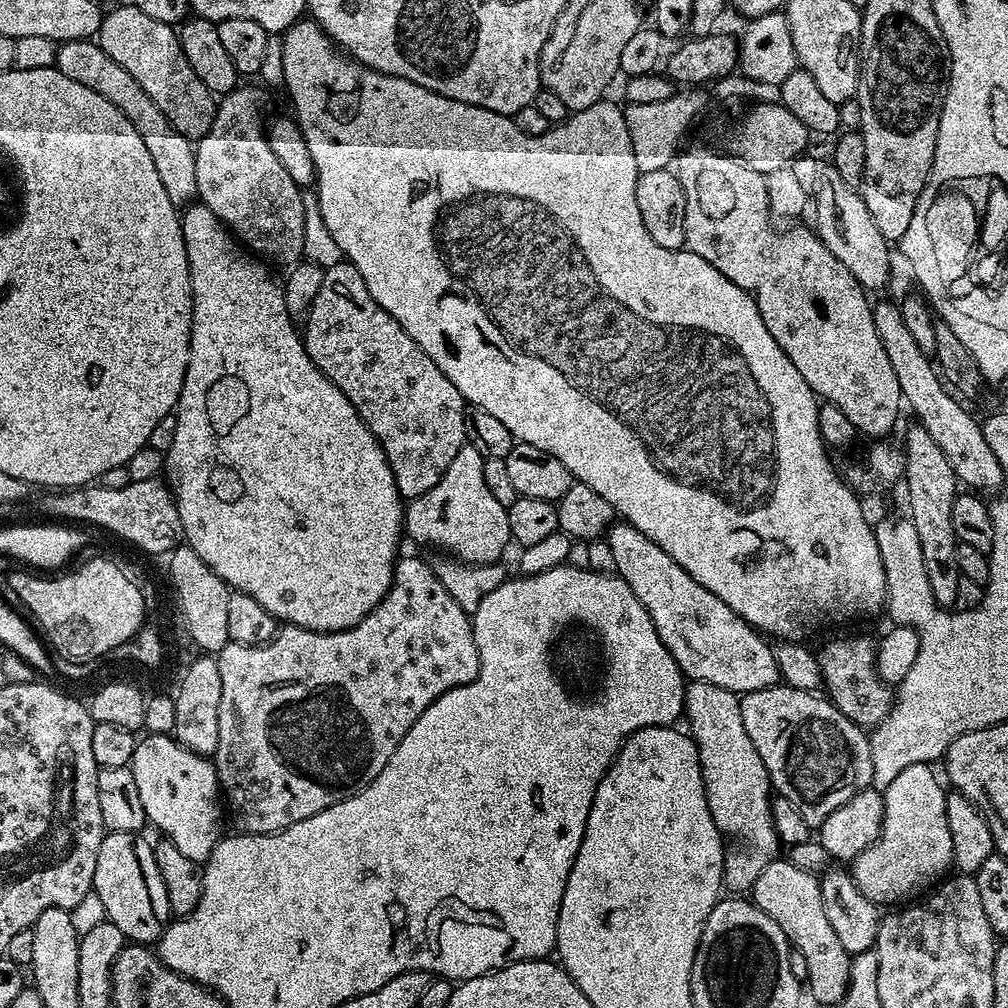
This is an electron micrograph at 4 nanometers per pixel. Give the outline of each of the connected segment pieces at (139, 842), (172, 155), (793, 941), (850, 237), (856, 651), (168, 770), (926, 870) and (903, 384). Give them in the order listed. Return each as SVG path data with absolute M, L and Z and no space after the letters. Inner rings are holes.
M108 832L98 850L98 866L94 866L92 887L102 898L108 915L107 923L118 926L125 941L152 946L170 923L166 886L158 870L158 862L144 834Z
M87 38L80 40L65 40L57 47L56 62L54 65L60 73L66 75L82 86L87 86L95 93L100 93L108 102L117 106L126 118L130 119L134 130L142 137L142 142L146 145L146 150L150 153L150 158L157 167L158 178L162 181L162 186L166 189L166 194L170 197L170 202L176 209L180 210L195 201L197 197L197 160L193 141L179 134L173 128L162 110L154 105L146 90L138 85L133 77L122 66L110 58L108 54L101 50L99 43L95 39Z
M786 858L771 860L758 874L758 882L750 889L752 903L758 905L786 934L789 945L795 946L806 958L806 988L819 1002L839 1005L844 999L850 982L850 966L852 956L842 946L838 934L830 927L826 918L826 906L822 906L822 890L820 881L815 875L806 870L798 870Z
M833 188L820 190L814 196L814 208L816 204L816 224L814 231L821 242L854 274L854 278L860 283L861 288L875 294L879 288L888 288L890 278L890 241L884 237L882 230L870 218L870 210L866 210L866 202L859 192L854 196L836 196Z
M840 636L818 652L820 678L827 699L839 712L846 714L846 718L861 726L880 724L891 710L894 699L893 689L876 669L877 651L877 645L868 636Z
M148 734L137 743L130 767L134 774L134 783L138 785L138 795L142 797L147 823L153 824L160 831L159 835L163 839L174 842L174 846L178 846L178 851L186 854L186 858L197 862L207 860L216 843L222 839L222 831L220 832L222 793L220 780L216 776L215 763L209 757L191 752L171 735Z
M932 764L906 766L906 770L902 770L902 774L882 790L884 817L880 836L850 862L852 880L858 890L878 906L896 906L907 901L912 898L907 896L922 891L931 880L939 881L952 868L950 822L946 822L946 788L941 777L936 777L932 770Z
M886 298L886 300L884 300L884 301L882 301L882 302L881 302L881 304L878 304L878 302L876 302L876 303L873 303L873 304L872 304L872 316L873 316L873 317L874 317L874 319L875 319L875 320L876 320L876 321L878 321L878 322L880 322L880 323L877 323L877 325L876 325L876 329L877 329L877 330L878 330L878 338L882 338L882 346L883 346L883 347L884 347L884 349L885 349L885 350L886 350L886 358L890 358L890 366L894 366L894 374L898 374L898 386L899 386L899 387L900 387L900 394L901 394L901 397L903 397L903 399L904 399L904 400L905 400L905 401L906 401L906 404L907 404L907 407L908 407L908 404L909 404L909 406L910 406L910 407L912 407L912 412L913 412L913 414L914 414L914 415L916 415L916 416L917 416L917 418L918 418L918 419L920 419L920 420L917 420L917 421L918 421L918 424L919 424L919 427L922 427L922 428L925 428L925 429L926 429L926 430L927 430L927 432L928 432L928 433L929 433L929 434L930 434L930 438L934 438L934 442L938 442L938 446L942 446L942 454L946 454L946 462L950 462L950 466L951 466L951 467L952 467L952 469L953 469L953 470L954 470L954 474L955 474L955 475L956 475L956 478L957 478L957 481L959 481L959 483L960 483L960 484L961 484L961 485L963 485L963 487L964 487L964 484L965 484L965 486L966 486L966 487L968 487L968 488L965 488L965 489L968 489L968 490L975 490L975 491L976 491L976 492L977 492L977 493L980 493L980 494L985 494L985 493L984 493L984 492L992 492L992 491L994 491L994 490L995 490L995 488L1000 488L1000 487L1002 487L1002 486L1003 486L1003 484L1004 484L1004 480L1006 480L1006 473L1004 473L1004 471L1003 471L1003 470L1002 470L1002 466L998 466L998 458L994 458L994 450L990 450L990 446L989 446L989 445L988 445L988 443L987 443L987 442L986 442L986 438L985 438L985 437L984 437L984 430L983 430L983 427L982 427L982 424L981 424L981 421L980 421L980 420L979 420L979 419L977 419L977 420L975 420L975 418L974 418L974 417L972 417L972 416L971 416L971 414L970 414L970 413L968 413L968 412L967 412L967 410L966 410L966 409L964 409L964 408L963 408L963 406L962 406L962 405L964 405L964 404L963 404L963 403L961 403L961 401L960 401L960 400L959 400L959 399L957 399L957 397L956 397L956 396L955 396L955 395L953 395L953 393L952 393L952 392L951 392L951 391L949 391L949 389L948 389L948 388L947 388L947 387L946 387L946 384L945 384L945 381L944 381L944 380L943 380L943 379L942 379L942 376L941 376L941 373L940 373L940 372L939 372L939 371L937 371L937 369L936 369L936 368L935 368L935 367L934 367L934 364L933 364L933 361L932 361L932 360L931 360L931 359L930 359L930 358L929 358L929 357L928 357L928 356L927 356L927 355L926 355L926 354L922 354L922 350L921 350L921 348L920 348L920 347L919 347L919 346L918 346L918 342L914 342L914 338L913 338L913 337L912 337L912 335L911 335L911 334L910 334L910 329L908 329L908 328L907 328L907 326L906 326L906 322L905 322L905 321L904 321L904 315L903 315L903 314L901 314L901 312L900 312L900 306L899 306L899 303L896 303L896 302L893 302L893 301L892 301L892 300L891 300L891 299L888 299L888 298ZM884 312L889 312L889 314L890 314L890 315L892 315L892 320L893 320L893 322L894 322L894 323L896 323L896 324L884 324L884 322L880 322L880 321L883 321L883 316L884 316Z

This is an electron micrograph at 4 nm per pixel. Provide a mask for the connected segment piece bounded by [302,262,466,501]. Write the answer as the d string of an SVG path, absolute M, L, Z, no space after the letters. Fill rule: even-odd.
M341 262L325 271L322 288L309 307L306 321L308 325L302 328L306 354L350 398L362 422L382 446L401 497L417 500L446 474L446 466L454 462L454 454L466 442L466 402L462 394L430 362L418 342L374 302L362 274L352 264Z

